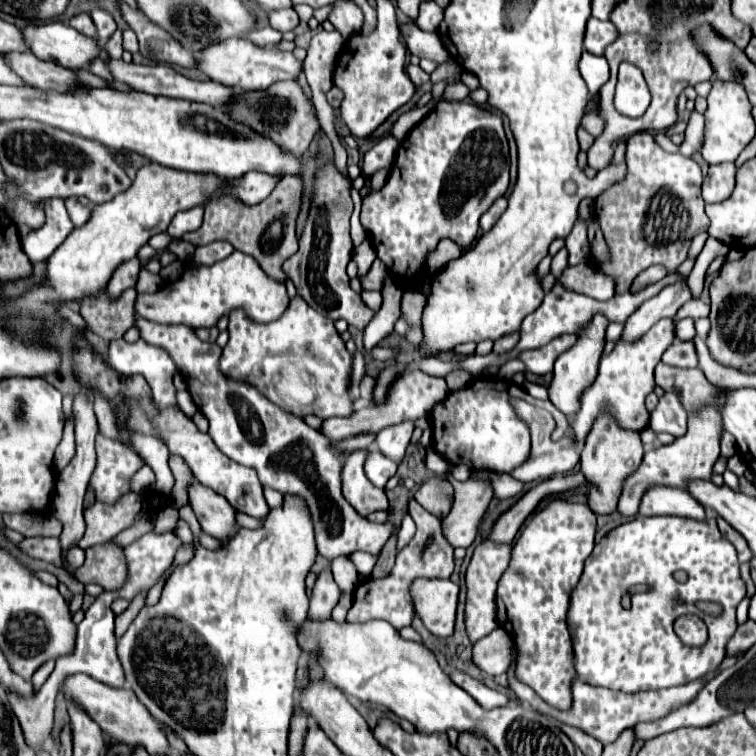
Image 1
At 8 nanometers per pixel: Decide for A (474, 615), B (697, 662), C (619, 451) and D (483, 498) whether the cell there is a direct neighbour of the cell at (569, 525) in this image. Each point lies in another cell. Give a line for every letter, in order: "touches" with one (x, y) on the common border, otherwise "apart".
A: touches (498, 582)
B: touches (568, 611)
C: touches (591, 510)
D: apart

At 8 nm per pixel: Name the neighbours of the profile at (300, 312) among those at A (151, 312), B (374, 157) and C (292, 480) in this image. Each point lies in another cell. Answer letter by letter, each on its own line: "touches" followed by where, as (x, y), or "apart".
A: touches (258, 322)
B: apart
C: touches (255, 388)

